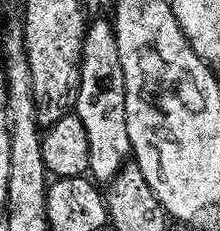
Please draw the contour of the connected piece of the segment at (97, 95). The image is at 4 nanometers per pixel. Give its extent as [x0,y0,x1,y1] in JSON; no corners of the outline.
[74,18,132,185]

